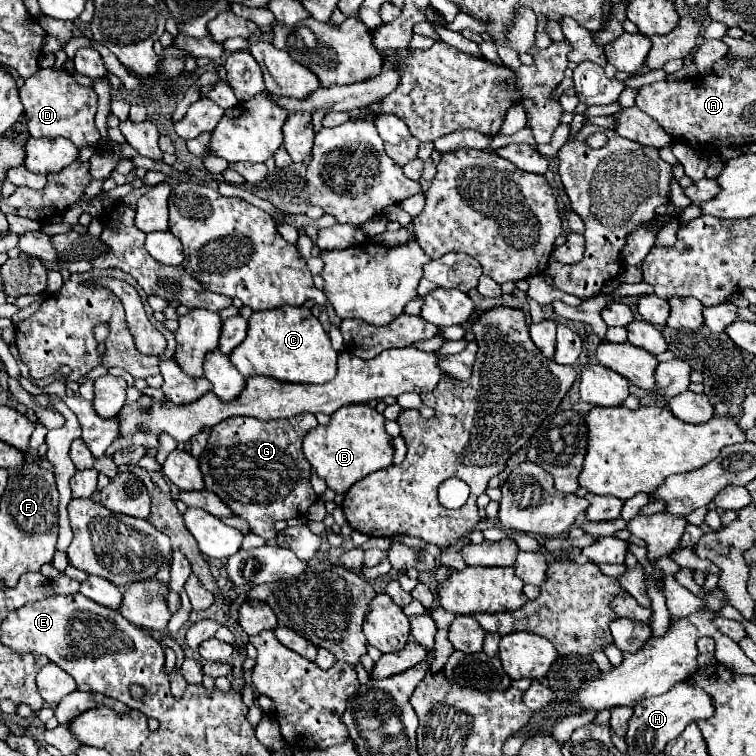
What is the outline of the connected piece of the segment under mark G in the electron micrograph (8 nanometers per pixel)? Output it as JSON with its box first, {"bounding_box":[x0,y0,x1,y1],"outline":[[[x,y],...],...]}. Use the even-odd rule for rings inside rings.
{"bounding_box":[198,414,318,542],"outline":[[[314,414],[272,422],[236,416],[216,424],[210,430],[208,446],[198,458],[204,488],[218,494],[236,516],[244,518],[252,534],[268,542],[276,540],[274,522],[300,518],[318,500],[310,486],[312,468],[302,452],[302,438],[316,424]]]}

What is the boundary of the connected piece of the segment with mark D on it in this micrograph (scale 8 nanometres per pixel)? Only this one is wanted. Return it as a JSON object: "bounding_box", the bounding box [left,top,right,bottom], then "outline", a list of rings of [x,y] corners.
{"bounding_box":[20,68,100,148],"outline":[[[40,68],[34,76],[30,76],[20,88],[20,102],[24,106],[28,134],[32,138],[52,138],[64,136],[74,142],[76,148],[82,146],[100,146],[100,132],[96,130],[96,92],[92,88],[84,88],[74,82],[74,78],[66,70],[58,68]]]}

